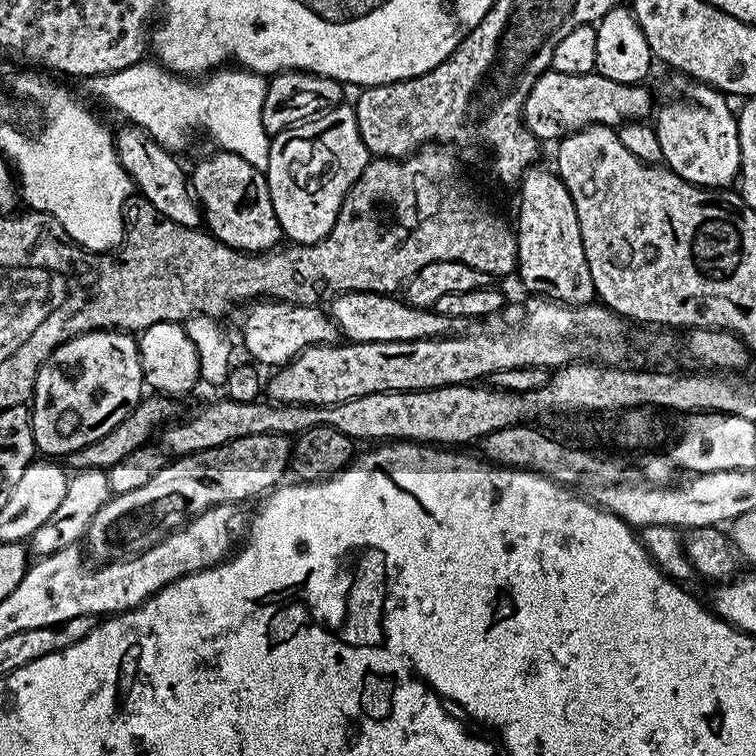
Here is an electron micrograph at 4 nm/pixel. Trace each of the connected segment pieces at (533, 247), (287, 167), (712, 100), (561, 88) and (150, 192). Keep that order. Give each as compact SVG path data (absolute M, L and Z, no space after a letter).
M533 166L519 181L520 221L515 221L518 246L518 276L536 298L547 298L557 304L579 306L593 303L596 291L590 278L590 266L586 262L586 250L582 246L582 230L574 202L555 171L548 172L541 166Z
M343 102L337 108L330 109L297 124L293 128L282 130L270 140L270 158L266 175L270 202L274 202L274 214L280 223L280 231L289 236L292 244L317 244L326 239L340 213L342 202L347 198L352 183L359 178L362 170L370 162L370 153L362 134L358 134L356 109L351 103Z
M676 74L673 77L668 92L681 96L681 100L672 100L661 108L659 105L654 116L664 164L678 174L678 178L699 188L731 189L740 179L740 125L737 113L728 105L729 97L690 76Z
M593 70L582 74L546 71L539 76L524 103L524 125L541 142L559 141L571 132L580 132L591 124L619 126L644 122L653 115L652 96L643 83L623 84L601 76Z
M135 126L123 127L117 127L114 132L116 152L135 191L148 199L154 209L161 211L166 218L178 222L178 226L199 229L202 224L202 209L192 194L189 177L176 161L177 157L162 147L146 130Z

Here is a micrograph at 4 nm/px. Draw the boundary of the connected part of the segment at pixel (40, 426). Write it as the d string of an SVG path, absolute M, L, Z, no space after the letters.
M105 330L87 332L70 338L65 344L54 349L38 370L38 378L30 401L32 437L37 449L48 455L45 457L64 458L69 453L98 442L139 406L145 392L146 383L135 335L123 330Z

